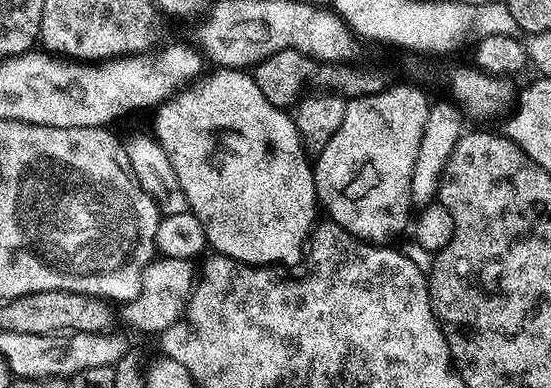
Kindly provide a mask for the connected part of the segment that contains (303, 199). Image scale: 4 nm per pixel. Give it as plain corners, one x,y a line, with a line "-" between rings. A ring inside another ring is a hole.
220,67
214,68
212,71
214,73
207,74
208,72
206,72
204,75
198,76
192,83
178,89
176,93
156,106
155,112
152,114
152,116
154,115
153,129
151,128
152,136
157,138
163,151
167,151
167,159
171,159
171,167
175,167
175,179
179,179
179,187
183,187
183,195
189,204
188,212
195,214
199,223
203,223
205,240
213,253
221,253
224,257
230,257
248,265
300,266
303,254
307,249
309,235
319,217
319,202
315,191
310,154
305,151
305,145
301,141
292,116
286,110
267,103
267,98
259,92
259,86
255,84
252,72
244,69
222,69

